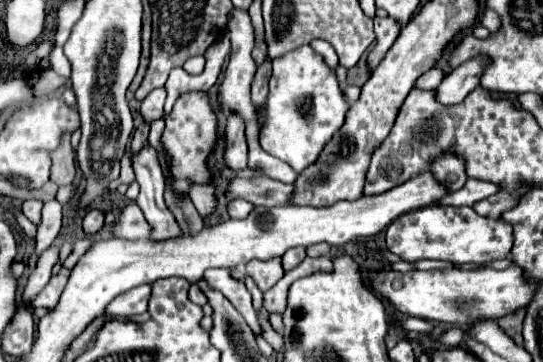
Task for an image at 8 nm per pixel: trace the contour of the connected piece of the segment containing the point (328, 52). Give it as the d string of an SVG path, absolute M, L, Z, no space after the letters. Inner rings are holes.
M314 39L312 43L310 43L310 47L314 49L314 51L318 51L326 61L328 61L328 65L334 69L336 67L336 63L338 63L338 57L336 57L336 51L324 41L324 39Z

